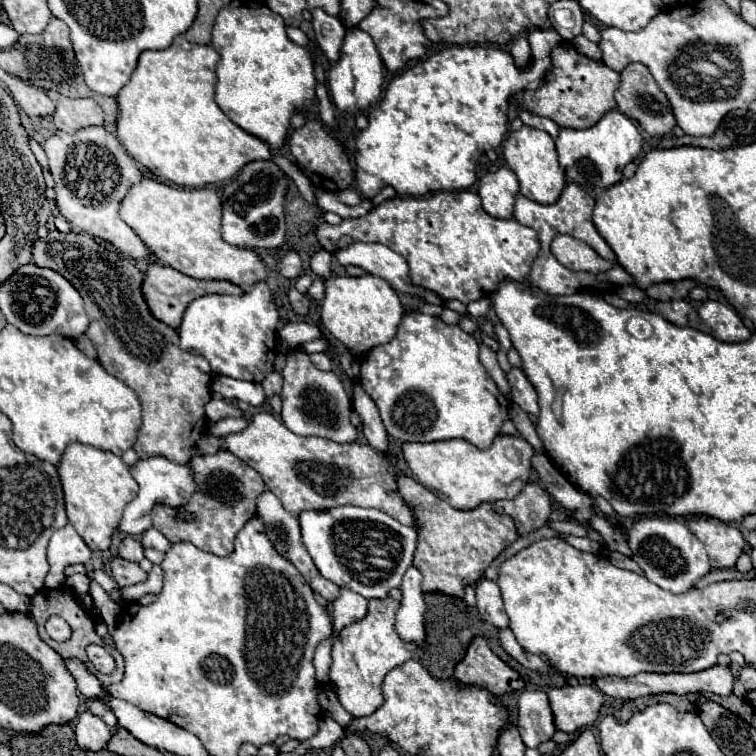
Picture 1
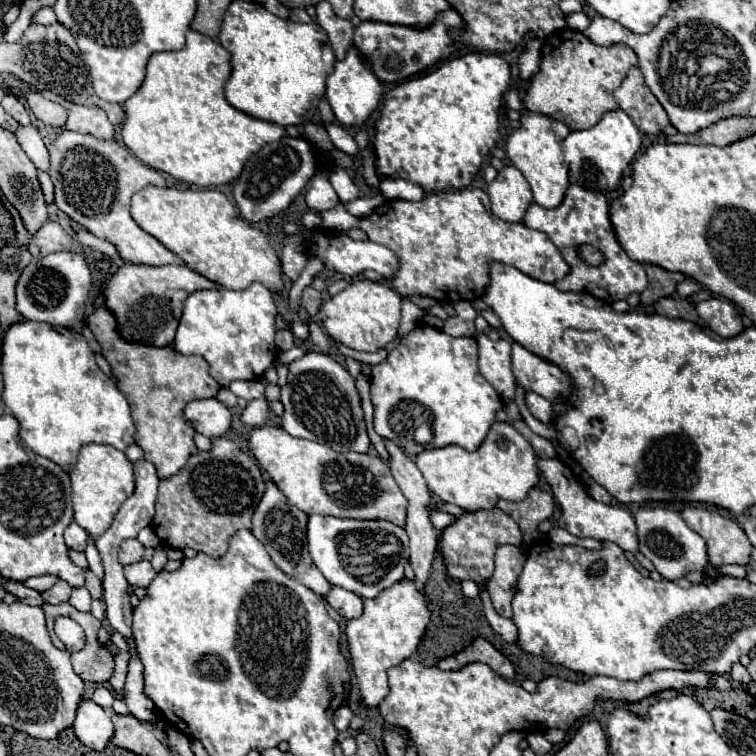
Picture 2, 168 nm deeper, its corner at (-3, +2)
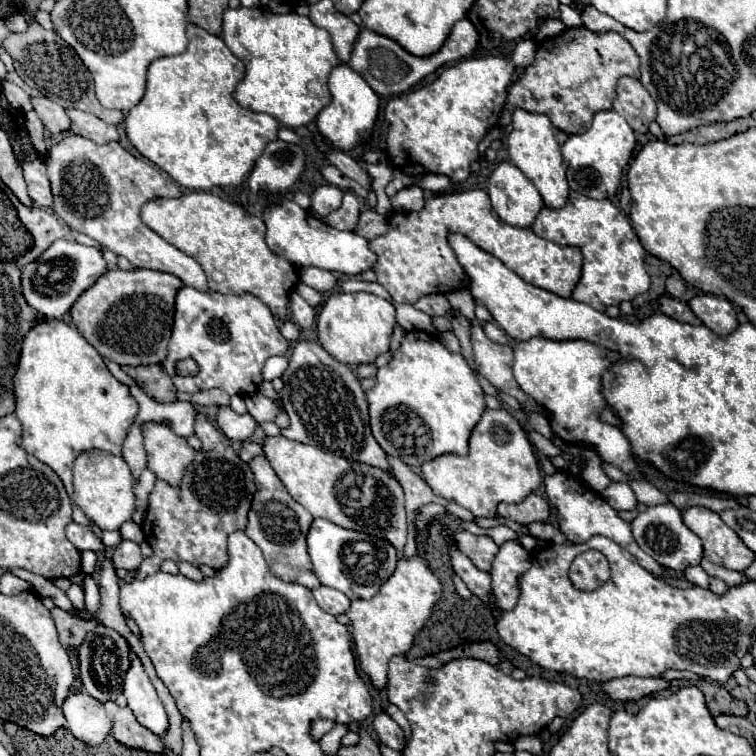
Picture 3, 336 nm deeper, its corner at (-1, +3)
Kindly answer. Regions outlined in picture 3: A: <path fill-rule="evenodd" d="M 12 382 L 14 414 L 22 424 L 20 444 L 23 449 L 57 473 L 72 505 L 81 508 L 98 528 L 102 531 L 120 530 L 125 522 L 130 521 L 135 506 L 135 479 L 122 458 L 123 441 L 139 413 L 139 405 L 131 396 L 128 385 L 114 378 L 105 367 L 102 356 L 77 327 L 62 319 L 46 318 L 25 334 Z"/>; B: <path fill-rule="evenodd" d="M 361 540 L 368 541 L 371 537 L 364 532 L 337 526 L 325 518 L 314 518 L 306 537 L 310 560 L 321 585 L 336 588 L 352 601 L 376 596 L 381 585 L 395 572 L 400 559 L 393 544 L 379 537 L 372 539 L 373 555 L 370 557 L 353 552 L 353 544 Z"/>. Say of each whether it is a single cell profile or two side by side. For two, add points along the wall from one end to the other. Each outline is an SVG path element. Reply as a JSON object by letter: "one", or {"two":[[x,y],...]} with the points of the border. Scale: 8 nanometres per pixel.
{"A":{"two":[[121,455],[116,455],[99,448],[81,451],[73,462],[71,497]]},"B":"one"}

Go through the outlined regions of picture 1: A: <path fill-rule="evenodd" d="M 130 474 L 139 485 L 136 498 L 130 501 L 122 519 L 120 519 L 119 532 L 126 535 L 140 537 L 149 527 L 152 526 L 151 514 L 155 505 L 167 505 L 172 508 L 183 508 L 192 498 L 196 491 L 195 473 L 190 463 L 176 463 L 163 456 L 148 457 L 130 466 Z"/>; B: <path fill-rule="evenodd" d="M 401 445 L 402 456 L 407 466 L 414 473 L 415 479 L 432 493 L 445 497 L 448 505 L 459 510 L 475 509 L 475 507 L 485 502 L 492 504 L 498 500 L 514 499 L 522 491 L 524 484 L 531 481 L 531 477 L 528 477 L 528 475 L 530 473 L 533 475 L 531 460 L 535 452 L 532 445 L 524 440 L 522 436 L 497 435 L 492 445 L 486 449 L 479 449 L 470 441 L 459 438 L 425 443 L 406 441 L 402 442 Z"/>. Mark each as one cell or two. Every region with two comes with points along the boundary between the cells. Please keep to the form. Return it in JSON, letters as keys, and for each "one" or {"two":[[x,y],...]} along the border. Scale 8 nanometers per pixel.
{"A":"one","B":"one"}

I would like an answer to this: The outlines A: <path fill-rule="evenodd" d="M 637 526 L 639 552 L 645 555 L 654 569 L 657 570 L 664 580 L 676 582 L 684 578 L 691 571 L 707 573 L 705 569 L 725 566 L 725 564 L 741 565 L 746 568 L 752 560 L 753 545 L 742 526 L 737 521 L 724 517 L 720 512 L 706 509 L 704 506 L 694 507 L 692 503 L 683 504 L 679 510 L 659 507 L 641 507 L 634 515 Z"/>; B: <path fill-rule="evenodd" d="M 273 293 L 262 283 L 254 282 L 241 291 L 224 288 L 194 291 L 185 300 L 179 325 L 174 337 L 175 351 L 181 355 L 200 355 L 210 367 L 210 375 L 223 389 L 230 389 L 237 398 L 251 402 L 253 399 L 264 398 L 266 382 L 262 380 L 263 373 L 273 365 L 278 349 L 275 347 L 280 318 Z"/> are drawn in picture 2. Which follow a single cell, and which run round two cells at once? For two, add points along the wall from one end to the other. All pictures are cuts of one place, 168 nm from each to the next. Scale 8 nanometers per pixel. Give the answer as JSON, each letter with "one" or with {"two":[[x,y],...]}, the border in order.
{"A":{"two":[[679,510],[682,519],[704,540],[708,563],[711,567]]},"B":{"two":[[261,380],[234,380],[228,388]]}}

